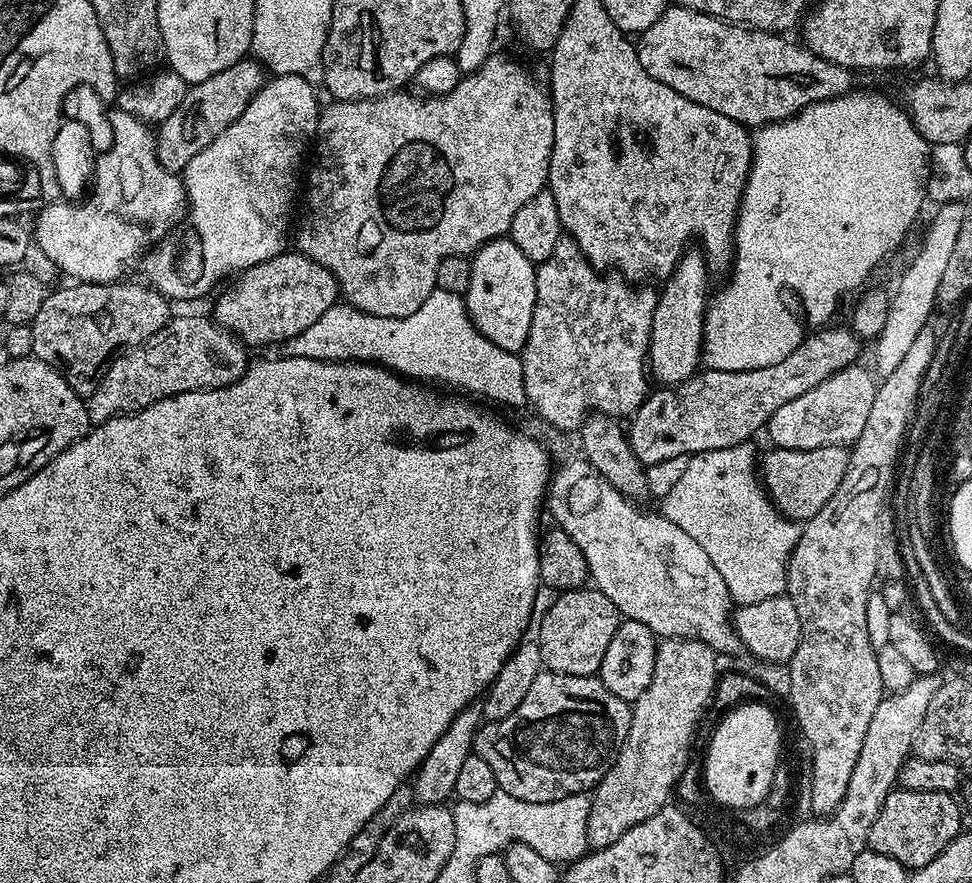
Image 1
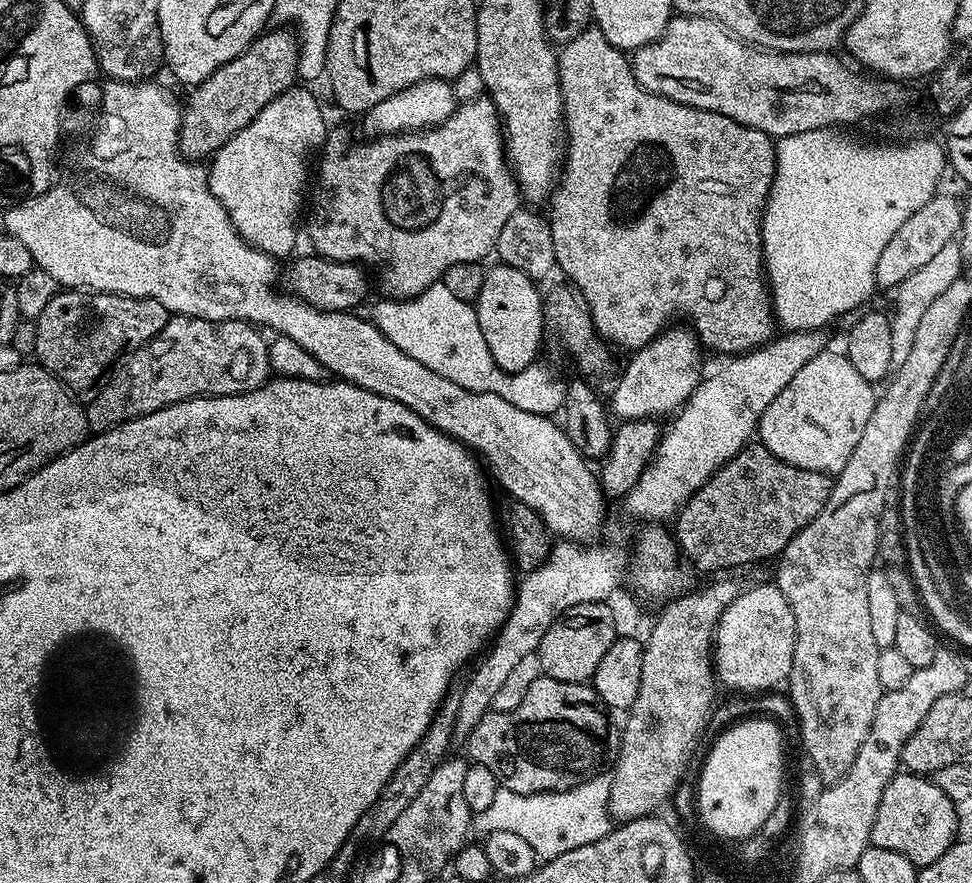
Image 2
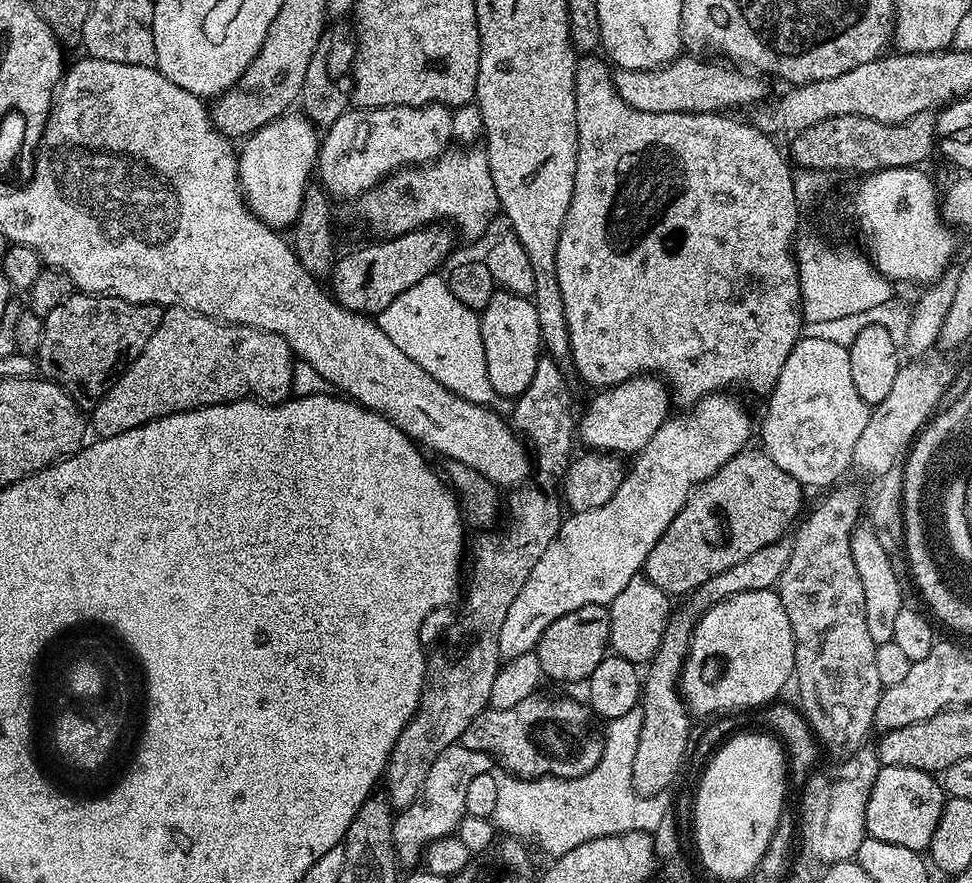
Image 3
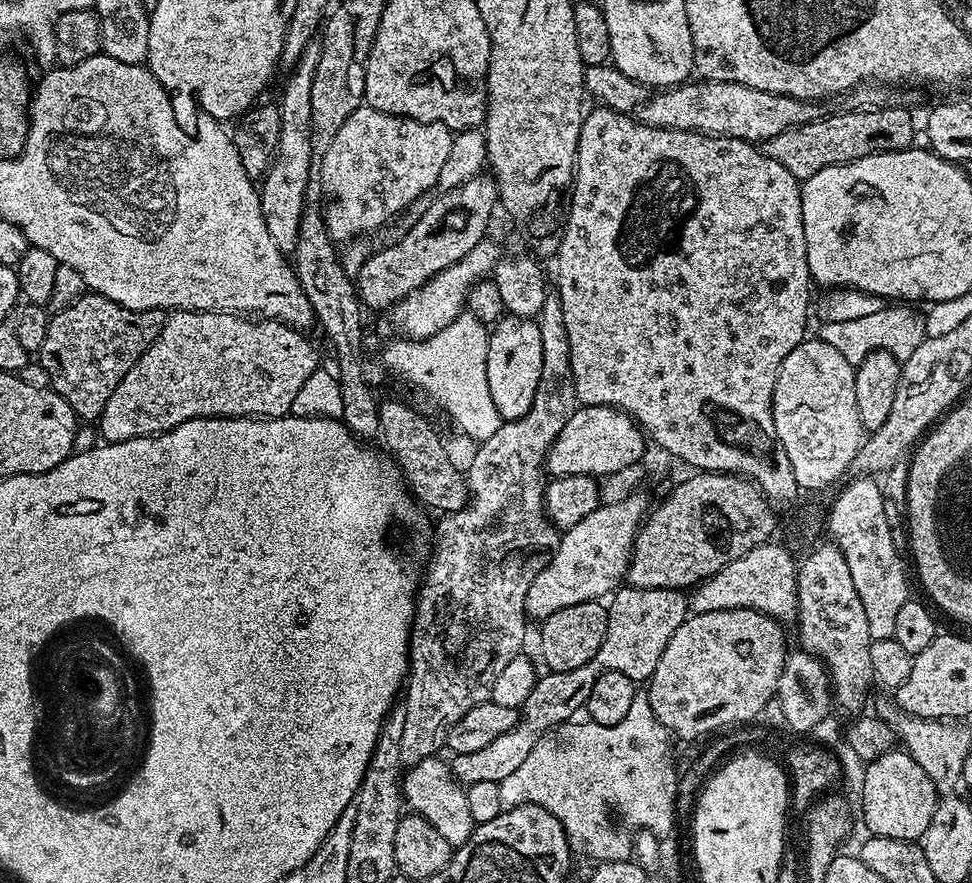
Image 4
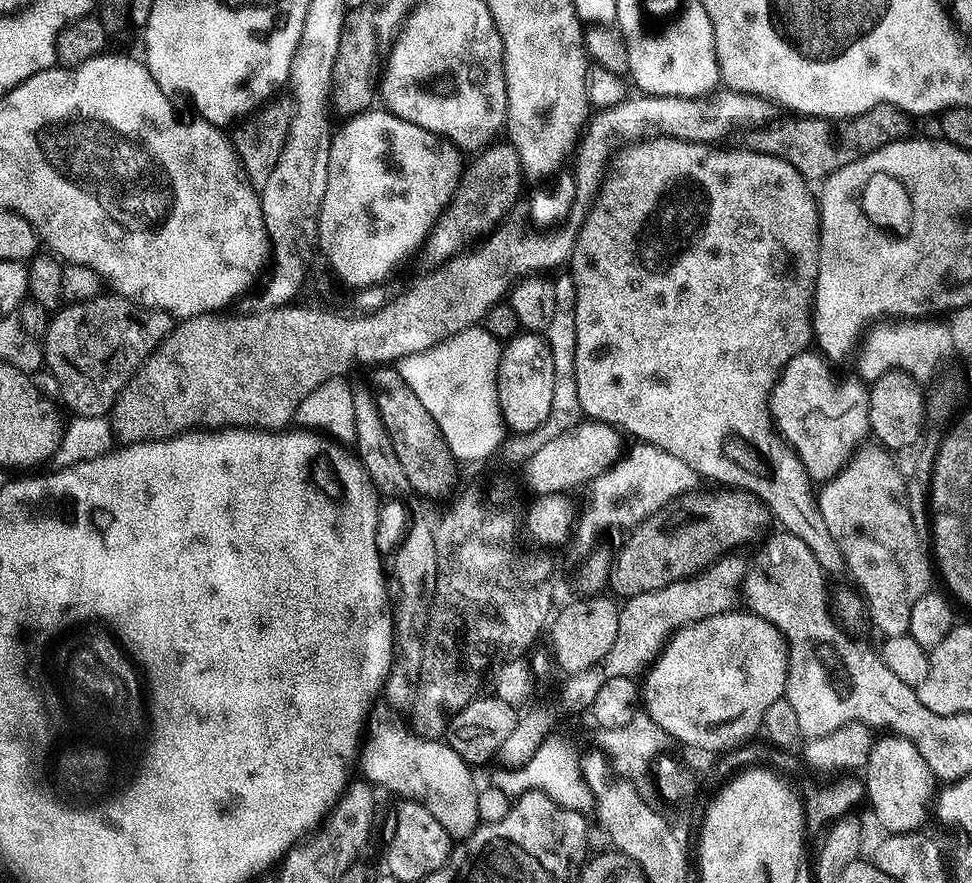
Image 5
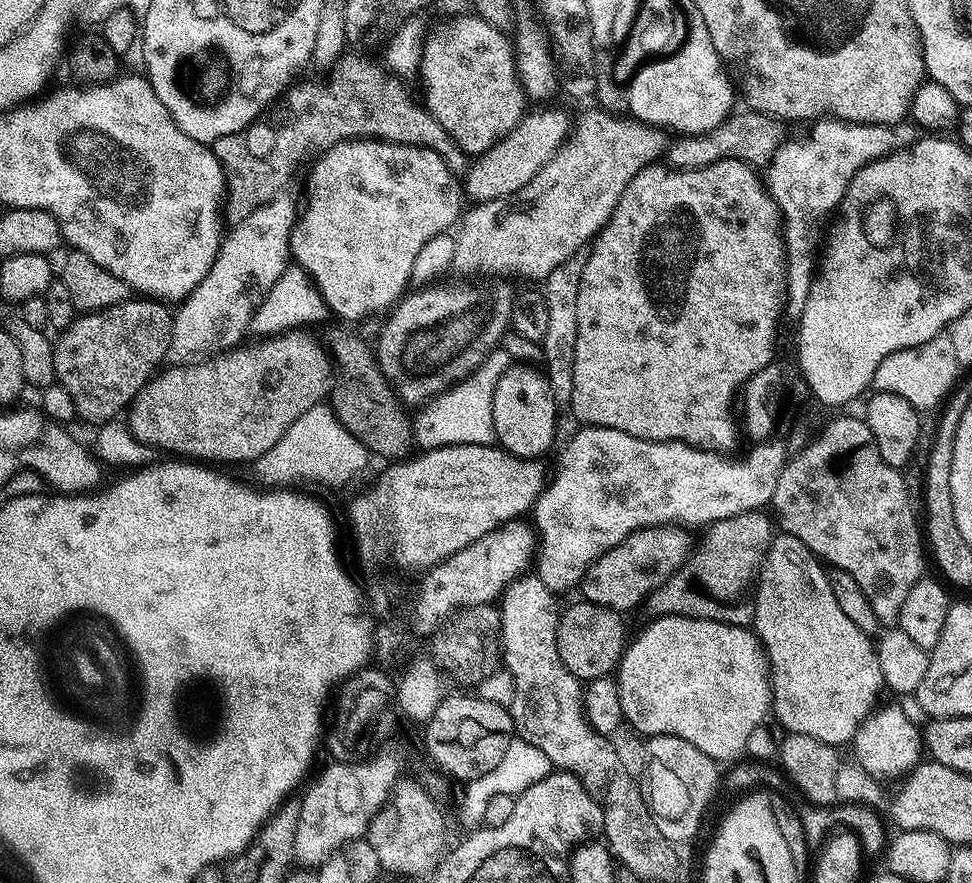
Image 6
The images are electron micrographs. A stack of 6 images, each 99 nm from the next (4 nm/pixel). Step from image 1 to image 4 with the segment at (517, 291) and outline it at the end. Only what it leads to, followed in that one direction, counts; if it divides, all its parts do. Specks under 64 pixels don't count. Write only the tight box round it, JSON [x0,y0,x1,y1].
[486,316,542,421]

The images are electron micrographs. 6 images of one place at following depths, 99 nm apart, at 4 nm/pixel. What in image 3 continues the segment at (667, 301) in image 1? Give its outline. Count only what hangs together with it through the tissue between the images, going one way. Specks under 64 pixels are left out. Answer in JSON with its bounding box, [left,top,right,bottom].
[578,374,670,454]

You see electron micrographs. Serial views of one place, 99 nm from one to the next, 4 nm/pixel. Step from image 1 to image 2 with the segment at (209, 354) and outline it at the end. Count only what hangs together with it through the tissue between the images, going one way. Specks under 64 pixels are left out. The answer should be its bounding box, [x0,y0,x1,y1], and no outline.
[86,315,272,433]

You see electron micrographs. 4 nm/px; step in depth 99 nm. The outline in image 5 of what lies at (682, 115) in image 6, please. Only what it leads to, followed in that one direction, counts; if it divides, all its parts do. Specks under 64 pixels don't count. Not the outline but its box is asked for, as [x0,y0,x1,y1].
[627,6,721,99]

